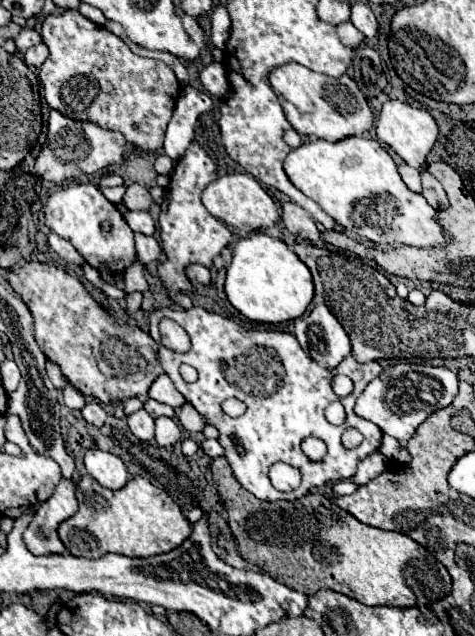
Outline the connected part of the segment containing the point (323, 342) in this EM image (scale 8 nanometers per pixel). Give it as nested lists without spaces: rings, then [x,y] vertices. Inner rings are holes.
[[[324,303],[316,305],[308,317],[298,317],[294,327],[298,343],[318,365],[334,369],[350,355],[350,339]]]

